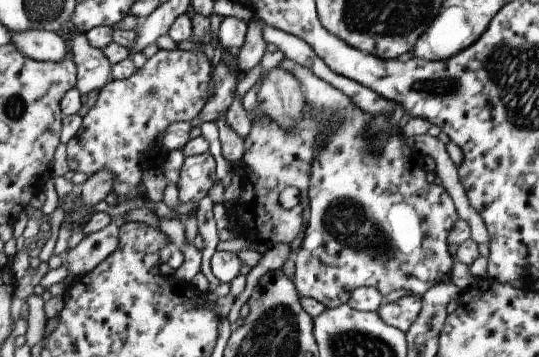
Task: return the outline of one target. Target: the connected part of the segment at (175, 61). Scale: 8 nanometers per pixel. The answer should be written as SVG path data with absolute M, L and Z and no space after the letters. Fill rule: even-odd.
M158 49L150 58L146 59L143 63L142 67L138 70L135 70L128 78L114 80L108 84L105 84L97 93L96 101L94 102L94 106L88 109L86 115L81 118L80 128L78 128L78 132L70 138L70 140L66 143L66 164L68 165L69 169L79 170L81 173L84 173L86 176L93 175L100 169L108 169L109 173L113 176L113 181L111 184L111 192L108 201L111 204L118 205L120 202L125 201L127 199L131 199L134 197L142 197L146 199L144 195L144 187L140 181L140 172L142 169L148 168L156 168L162 165L166 158L166 154L168 153L168 148L165 148L161 143L162 135L165 133L165 128L170 126L171 122L180 122L186 121L189 122L200 112L202 106L207 99L207 92L208 90L208 79L209 75L211 74L210 71L210 60L204 55L202 51L198 49L193 50L180 50L180 49L173 49L173 50L165 50L165 49ZM136 188L142 191L141 194L136 194Z

